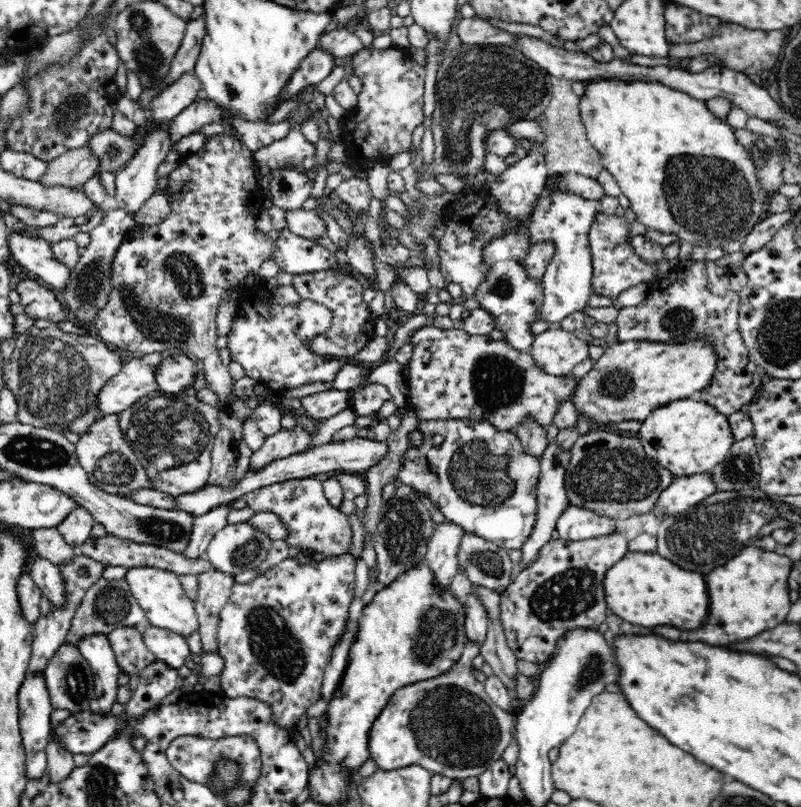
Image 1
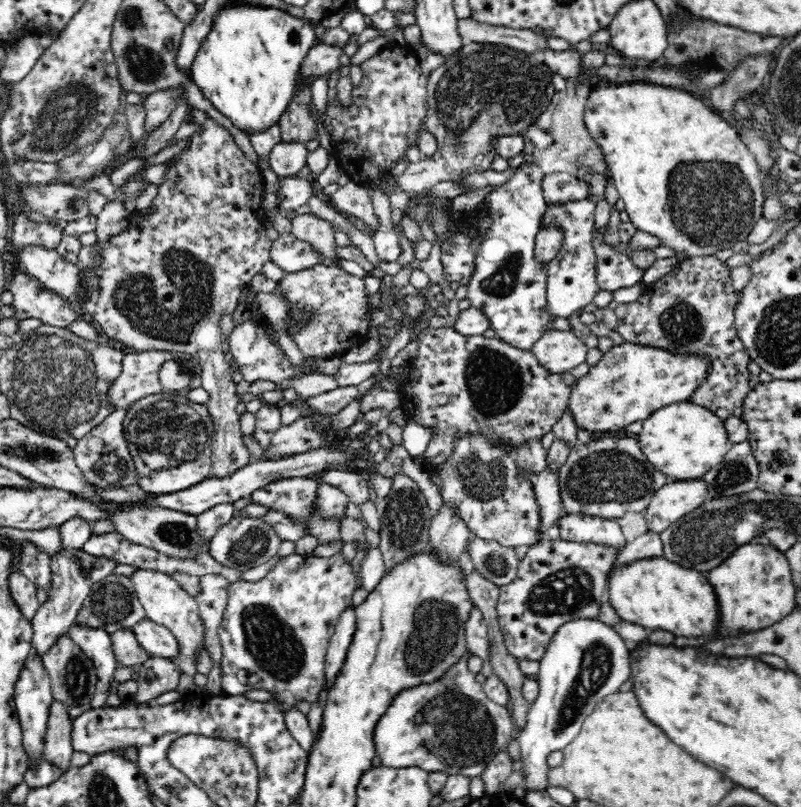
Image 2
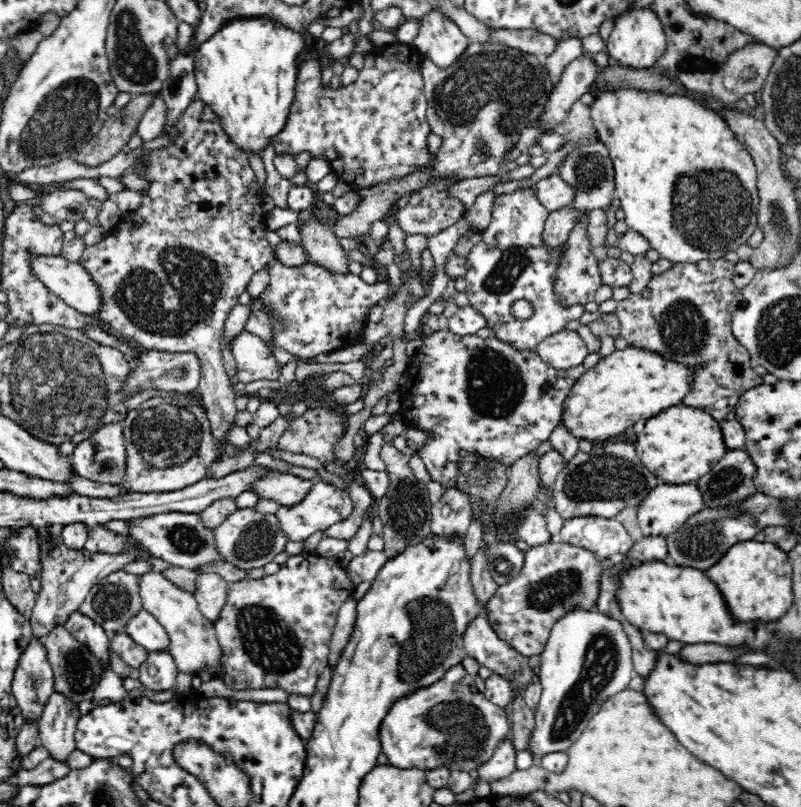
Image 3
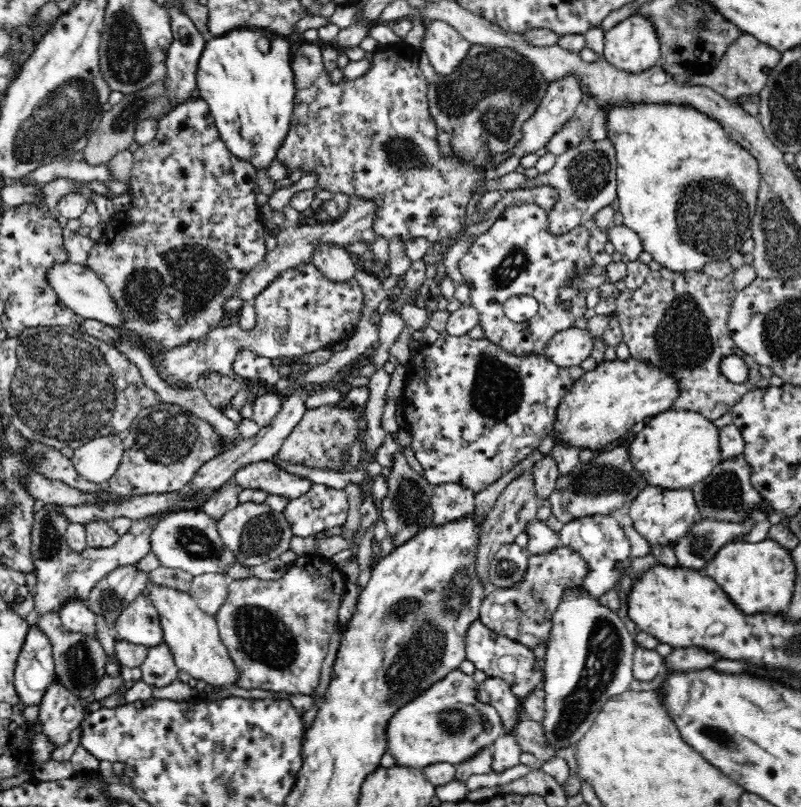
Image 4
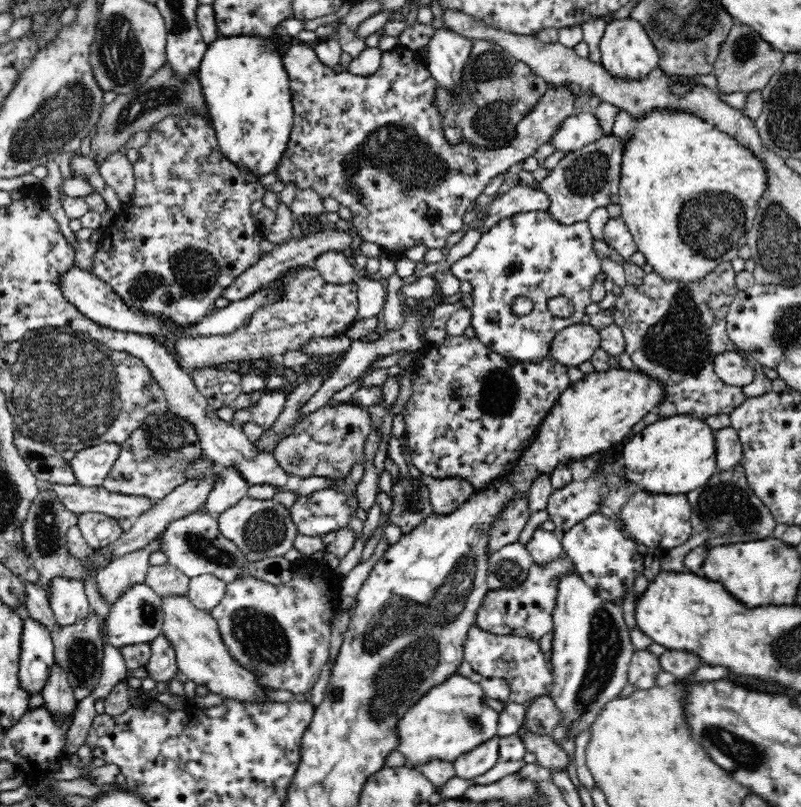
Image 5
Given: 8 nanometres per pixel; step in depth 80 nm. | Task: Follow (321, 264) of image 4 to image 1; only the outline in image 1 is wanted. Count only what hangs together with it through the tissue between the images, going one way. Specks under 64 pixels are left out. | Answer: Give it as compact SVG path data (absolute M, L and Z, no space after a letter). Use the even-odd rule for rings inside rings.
M300 207L285 211L284 217L287 220L287 228L296 236L315 242L327 236L326 222L316 210L304 210Z

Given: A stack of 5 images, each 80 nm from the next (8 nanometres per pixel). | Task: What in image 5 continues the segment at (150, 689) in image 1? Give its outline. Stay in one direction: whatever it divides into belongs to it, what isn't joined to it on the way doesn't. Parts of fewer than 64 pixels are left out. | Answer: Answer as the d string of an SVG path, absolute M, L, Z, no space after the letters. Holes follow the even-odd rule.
M163 632L151 642L151 655L145 668L154 681L166 682L174 678L177 670L175 650Z

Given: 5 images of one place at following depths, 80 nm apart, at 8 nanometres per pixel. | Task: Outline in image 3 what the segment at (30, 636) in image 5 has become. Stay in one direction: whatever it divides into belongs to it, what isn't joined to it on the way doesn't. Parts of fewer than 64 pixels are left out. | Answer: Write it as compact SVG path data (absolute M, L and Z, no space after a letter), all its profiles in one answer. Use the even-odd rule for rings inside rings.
M32 634L26 650L20 654L11 689L25 720L40 720L42 708L54 692L52 665L42 638Z

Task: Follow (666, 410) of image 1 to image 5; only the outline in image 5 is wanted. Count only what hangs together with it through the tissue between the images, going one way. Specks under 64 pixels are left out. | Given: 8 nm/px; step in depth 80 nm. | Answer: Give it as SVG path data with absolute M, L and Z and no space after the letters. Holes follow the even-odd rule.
M687 414L661 417L634 434L621 450L626 483L648 494L686 495L700 489L717 470L714 431L703 419Z

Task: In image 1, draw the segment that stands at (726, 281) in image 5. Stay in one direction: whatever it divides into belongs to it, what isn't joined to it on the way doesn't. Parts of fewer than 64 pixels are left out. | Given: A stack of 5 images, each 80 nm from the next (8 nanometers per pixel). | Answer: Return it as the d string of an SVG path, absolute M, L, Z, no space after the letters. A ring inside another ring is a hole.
M692 260L673 263L671 269L658 280L648 284L646 298L636 306L618 308L619 342L648 341L657 343L693 343L710 341L716 355L716 370L706 388L696 398L713 406L727 417L745 409L757 395L762 379L746 371L749 352L738 330L739 294L731 287L732 271L715 261Z

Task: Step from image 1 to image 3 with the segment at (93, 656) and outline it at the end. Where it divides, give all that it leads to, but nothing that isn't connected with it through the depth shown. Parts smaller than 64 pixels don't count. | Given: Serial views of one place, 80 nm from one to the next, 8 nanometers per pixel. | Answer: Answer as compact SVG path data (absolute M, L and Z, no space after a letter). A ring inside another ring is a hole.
M78 610L68 616L64 622L66 630L74 635L80 642L87 644L89 649L103 662L103 670L110 668L108 662L108 647L111 646L109 635L106 631L88 616Z

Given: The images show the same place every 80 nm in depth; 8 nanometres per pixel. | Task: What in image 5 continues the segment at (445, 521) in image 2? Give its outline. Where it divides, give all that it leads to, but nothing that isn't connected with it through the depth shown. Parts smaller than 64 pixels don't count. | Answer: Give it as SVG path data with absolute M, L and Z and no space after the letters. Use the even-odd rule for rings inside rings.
M424 476L423 481L430 494L433 512L436 514L450 514L452 510L467 502L475 492L473 485L466 478L434 479Z

